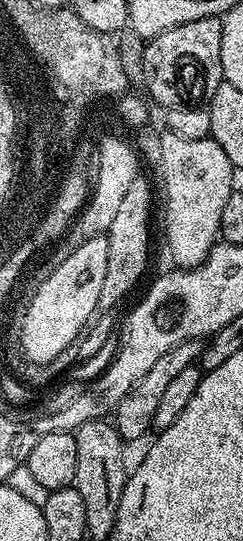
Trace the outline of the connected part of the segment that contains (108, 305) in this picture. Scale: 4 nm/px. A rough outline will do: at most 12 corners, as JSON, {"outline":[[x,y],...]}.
{"outline":[[138,176],[107,232],[96,314],[108,314],[148,266],[152,190]]}

